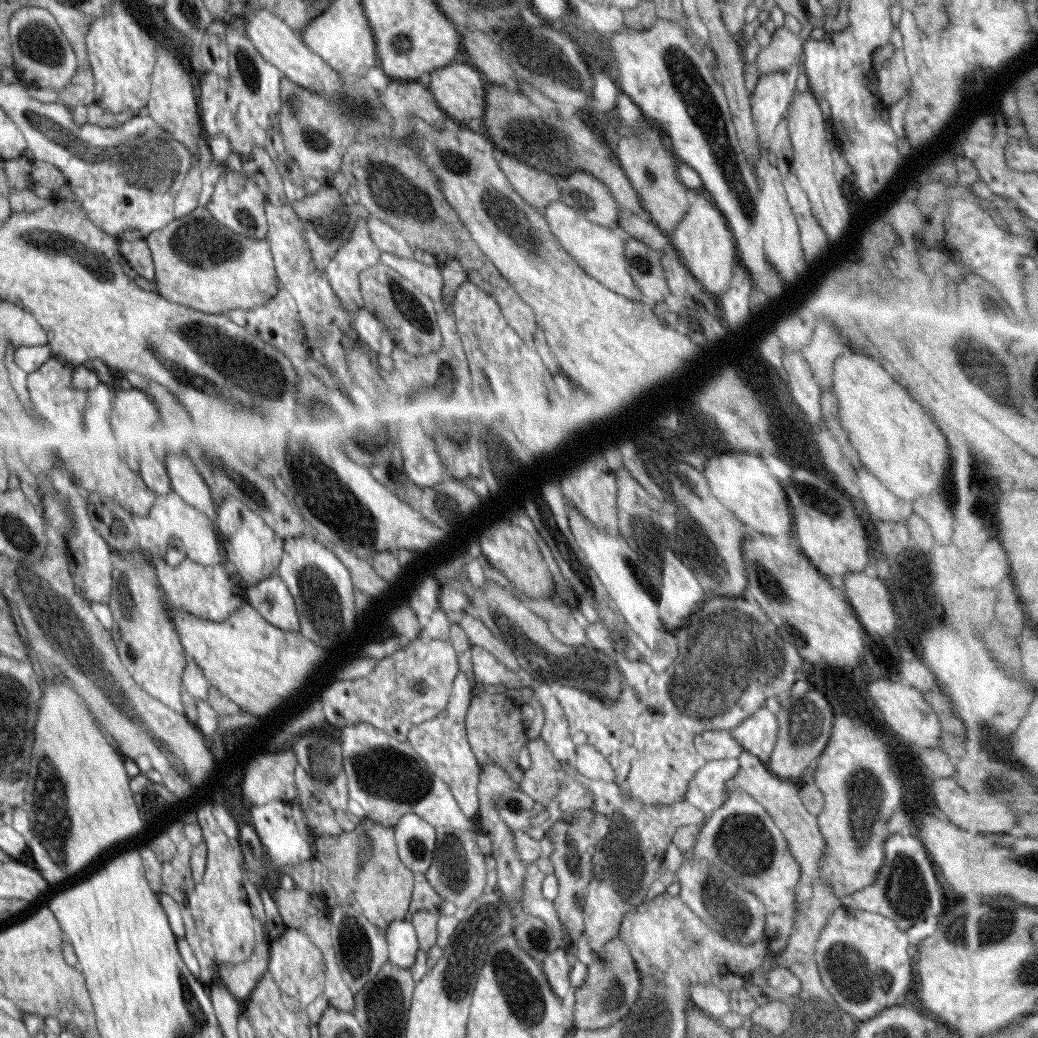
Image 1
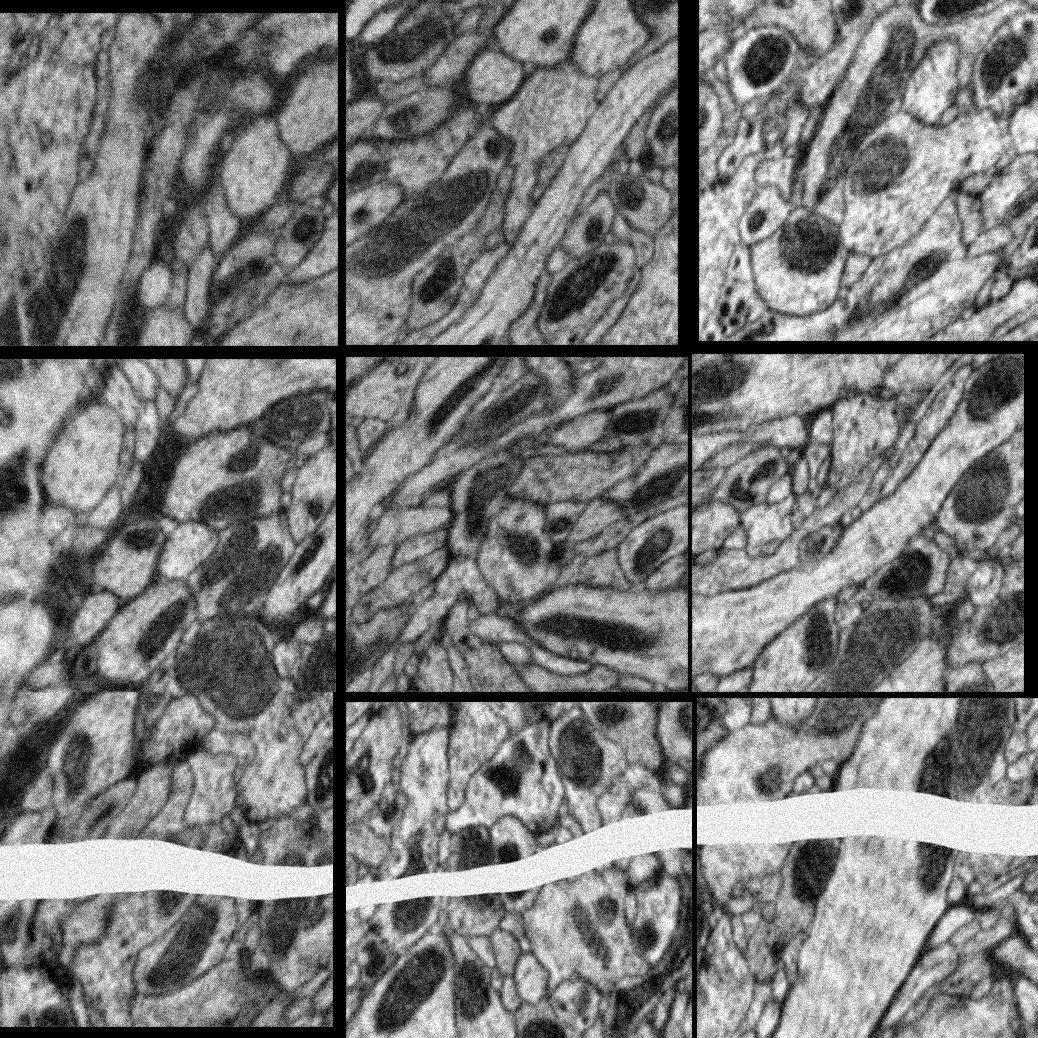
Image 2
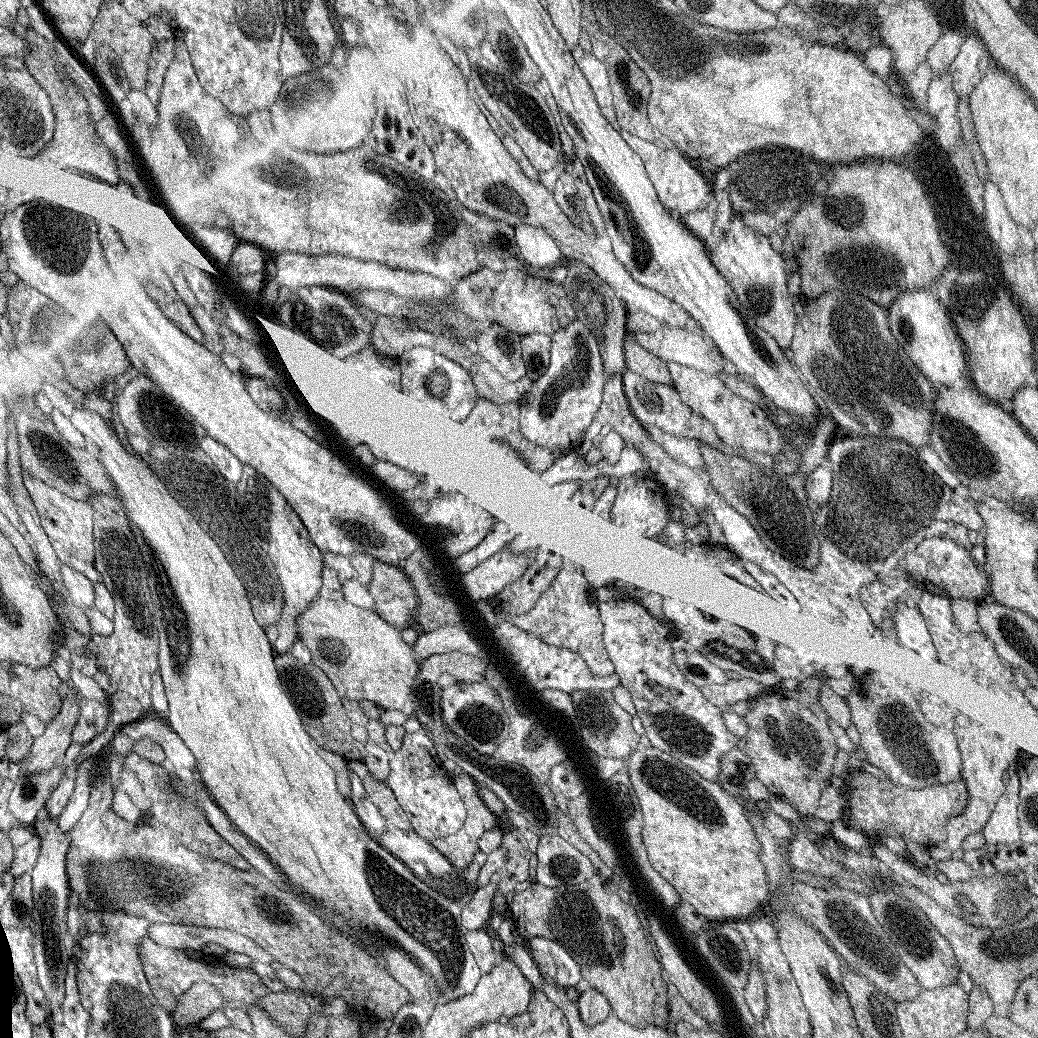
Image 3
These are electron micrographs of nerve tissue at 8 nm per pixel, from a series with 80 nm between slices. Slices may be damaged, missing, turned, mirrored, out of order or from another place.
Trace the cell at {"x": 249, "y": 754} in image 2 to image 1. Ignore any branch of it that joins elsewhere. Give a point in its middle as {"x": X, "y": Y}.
{"x": 715, "y": 744}

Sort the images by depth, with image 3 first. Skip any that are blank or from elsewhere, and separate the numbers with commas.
3, 2, 1

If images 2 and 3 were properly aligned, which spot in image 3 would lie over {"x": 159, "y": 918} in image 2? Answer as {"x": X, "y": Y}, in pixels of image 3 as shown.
{"x": 934, "y": 712}

